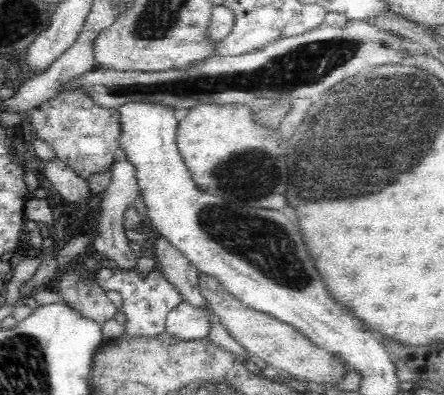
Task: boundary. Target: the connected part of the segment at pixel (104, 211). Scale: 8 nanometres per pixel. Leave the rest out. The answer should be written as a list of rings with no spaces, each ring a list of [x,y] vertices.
[[[126,160],[114,161],[112,165],[113,176],[107,188],[103,191],[103,200],[101,201],[101,214],[99,219],[98,236],[92,242],[90,250],[95,253],[98,260],[112,260],[114,266],[123,273],[136,273],[136,260],[138,259],[133,249],[128,245],[128,240],[124,234],[123,222],[124,213],[131,205],[132,201],[138,198],[138,188],[134,180],[132,166]]]

